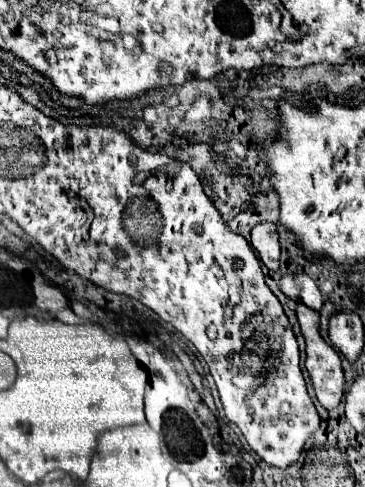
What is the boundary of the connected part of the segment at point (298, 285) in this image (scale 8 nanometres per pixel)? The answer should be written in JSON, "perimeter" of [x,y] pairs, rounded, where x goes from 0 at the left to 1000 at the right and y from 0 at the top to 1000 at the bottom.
{"perimeter":[[[792,559],[764,571],[764,595],[803,620],[825,616],[852,637],[879,637],[885,604],[836,559]]]}

